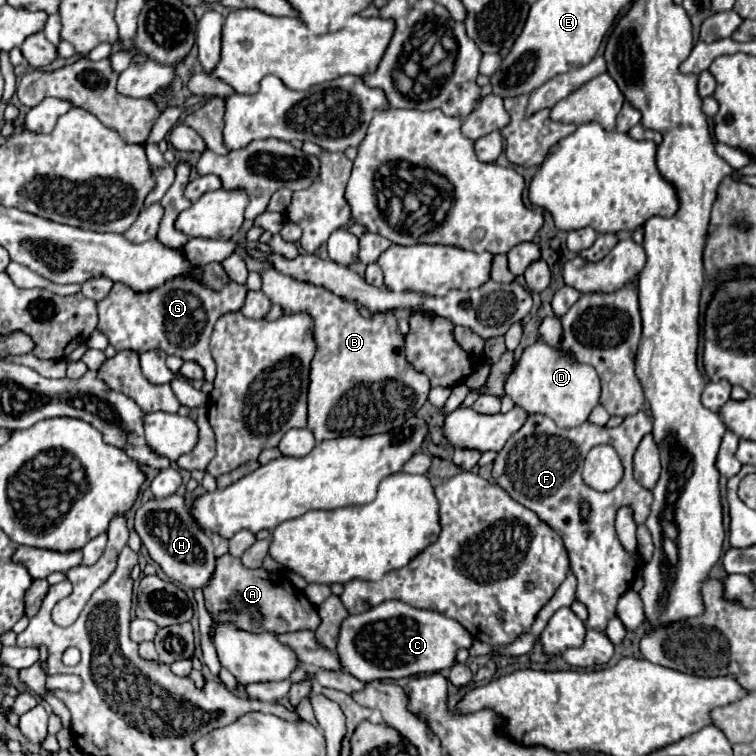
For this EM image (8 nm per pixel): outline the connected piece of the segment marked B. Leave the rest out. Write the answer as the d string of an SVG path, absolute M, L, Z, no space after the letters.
M274 267L260 271L260 277L264 295L268 295L272 305L280 305L284 315L308 313L314 319L312 333L316 339L316 355L312 357L308 385L308 429L312 431L316 441L336 439L344 435L368 437L388 433L400 427L412 413L416 413L426 403L430 391L428 377L424 373L414 371L406 361L404 337L396 331L396 317L392 311L374 313L372 317L360 317L358 307L352 301L342 299L324 287L292 279L290 275L284 275Z

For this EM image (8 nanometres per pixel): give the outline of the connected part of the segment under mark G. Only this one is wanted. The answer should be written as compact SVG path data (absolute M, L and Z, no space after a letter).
M184 275L170 279L164 287L156 287L156 291L132 291L124 283L114 283L108 297L98 301L98 331L108 337L116 351L164 351L166 355L178 355L184 361L198 363L206 373L206 381L214 381L216 365L208 347L212 327L220 315L242 307L246 291L246 285L234 281L220 291L212 291L212 287L204 287L204 283Z

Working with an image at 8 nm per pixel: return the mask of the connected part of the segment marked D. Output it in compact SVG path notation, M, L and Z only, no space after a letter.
M536 343L518 359L506 381L506 395L526 413L548 415L558 427L578 427L588 421L590 411L600 401L600 379L594 367L576 361L570 351L550 347L548 343Z

